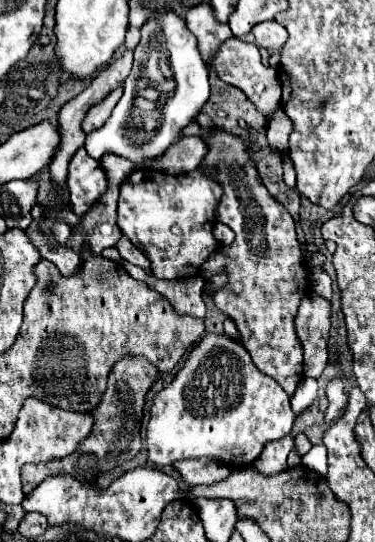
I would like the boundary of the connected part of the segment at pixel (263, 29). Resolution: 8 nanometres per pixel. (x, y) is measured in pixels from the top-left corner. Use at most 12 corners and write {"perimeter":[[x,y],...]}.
{"perimeter":[[277,21],[255,25],[259,47],[273,51],[276,68],[287,29]]}

